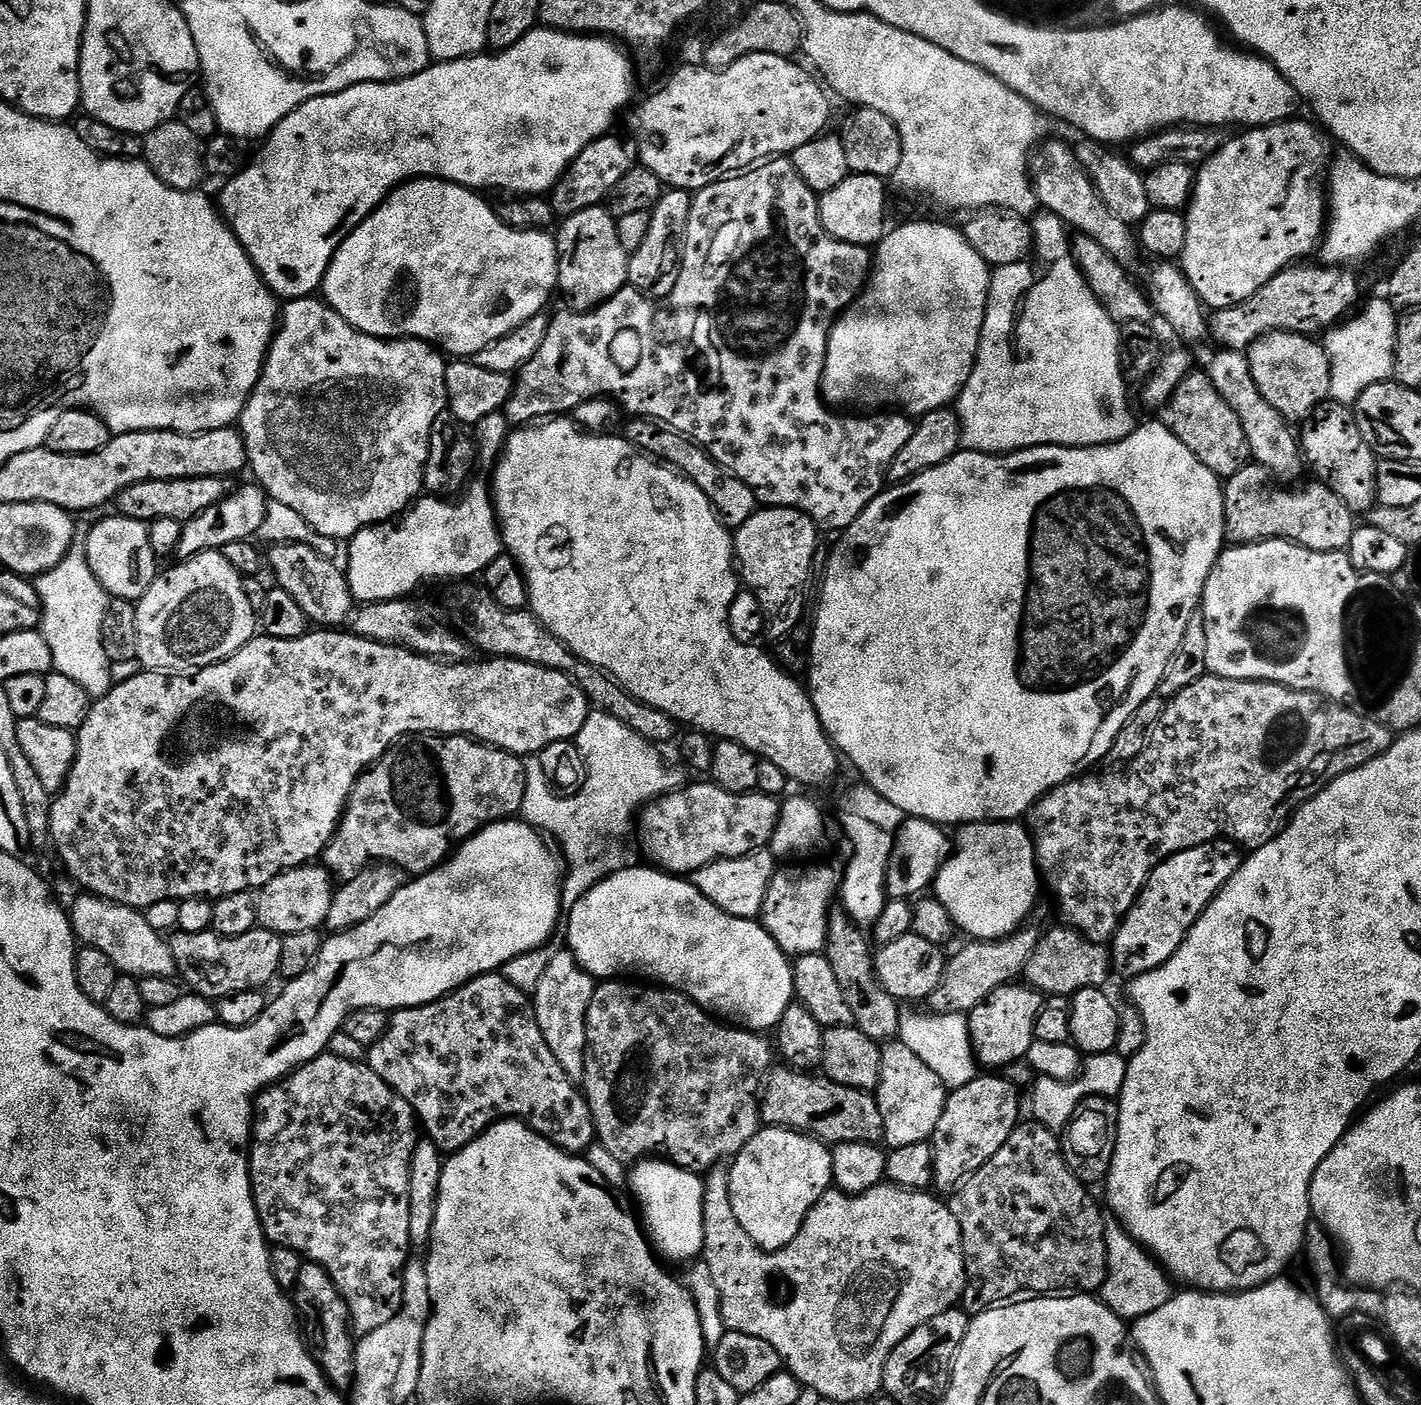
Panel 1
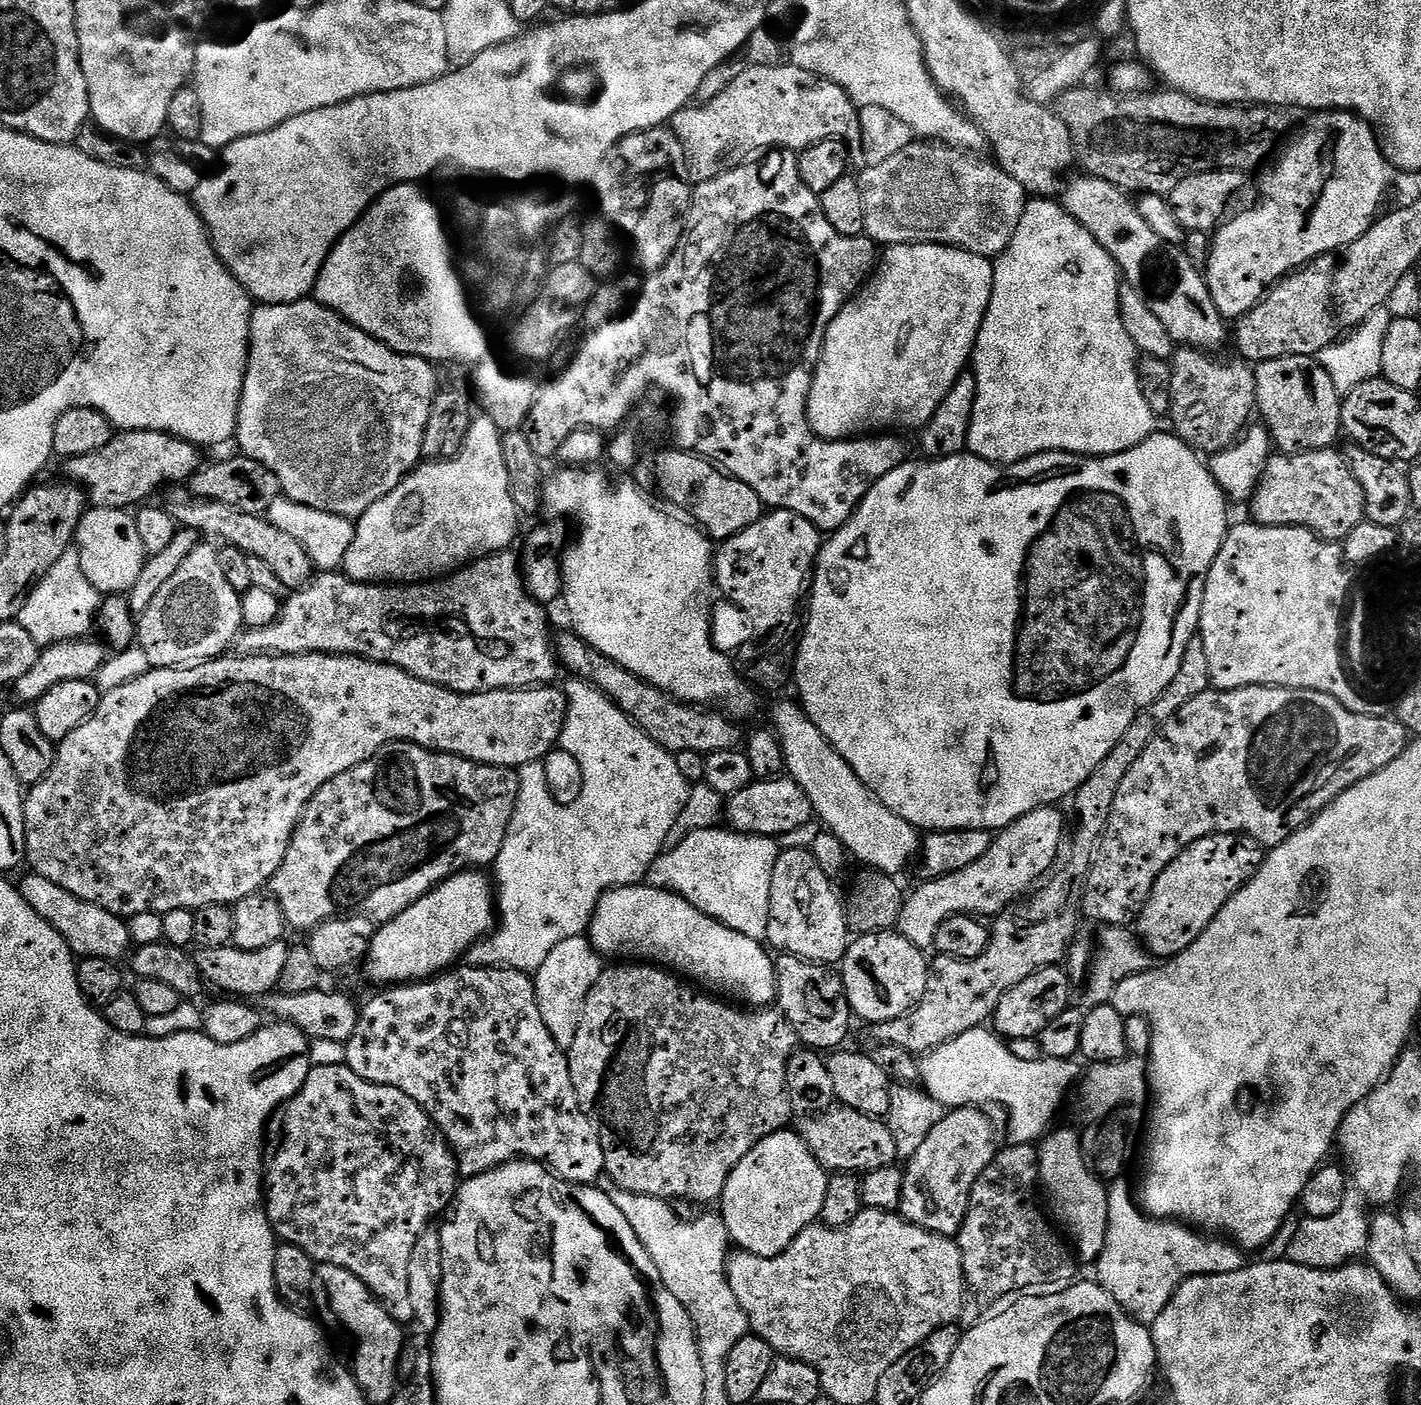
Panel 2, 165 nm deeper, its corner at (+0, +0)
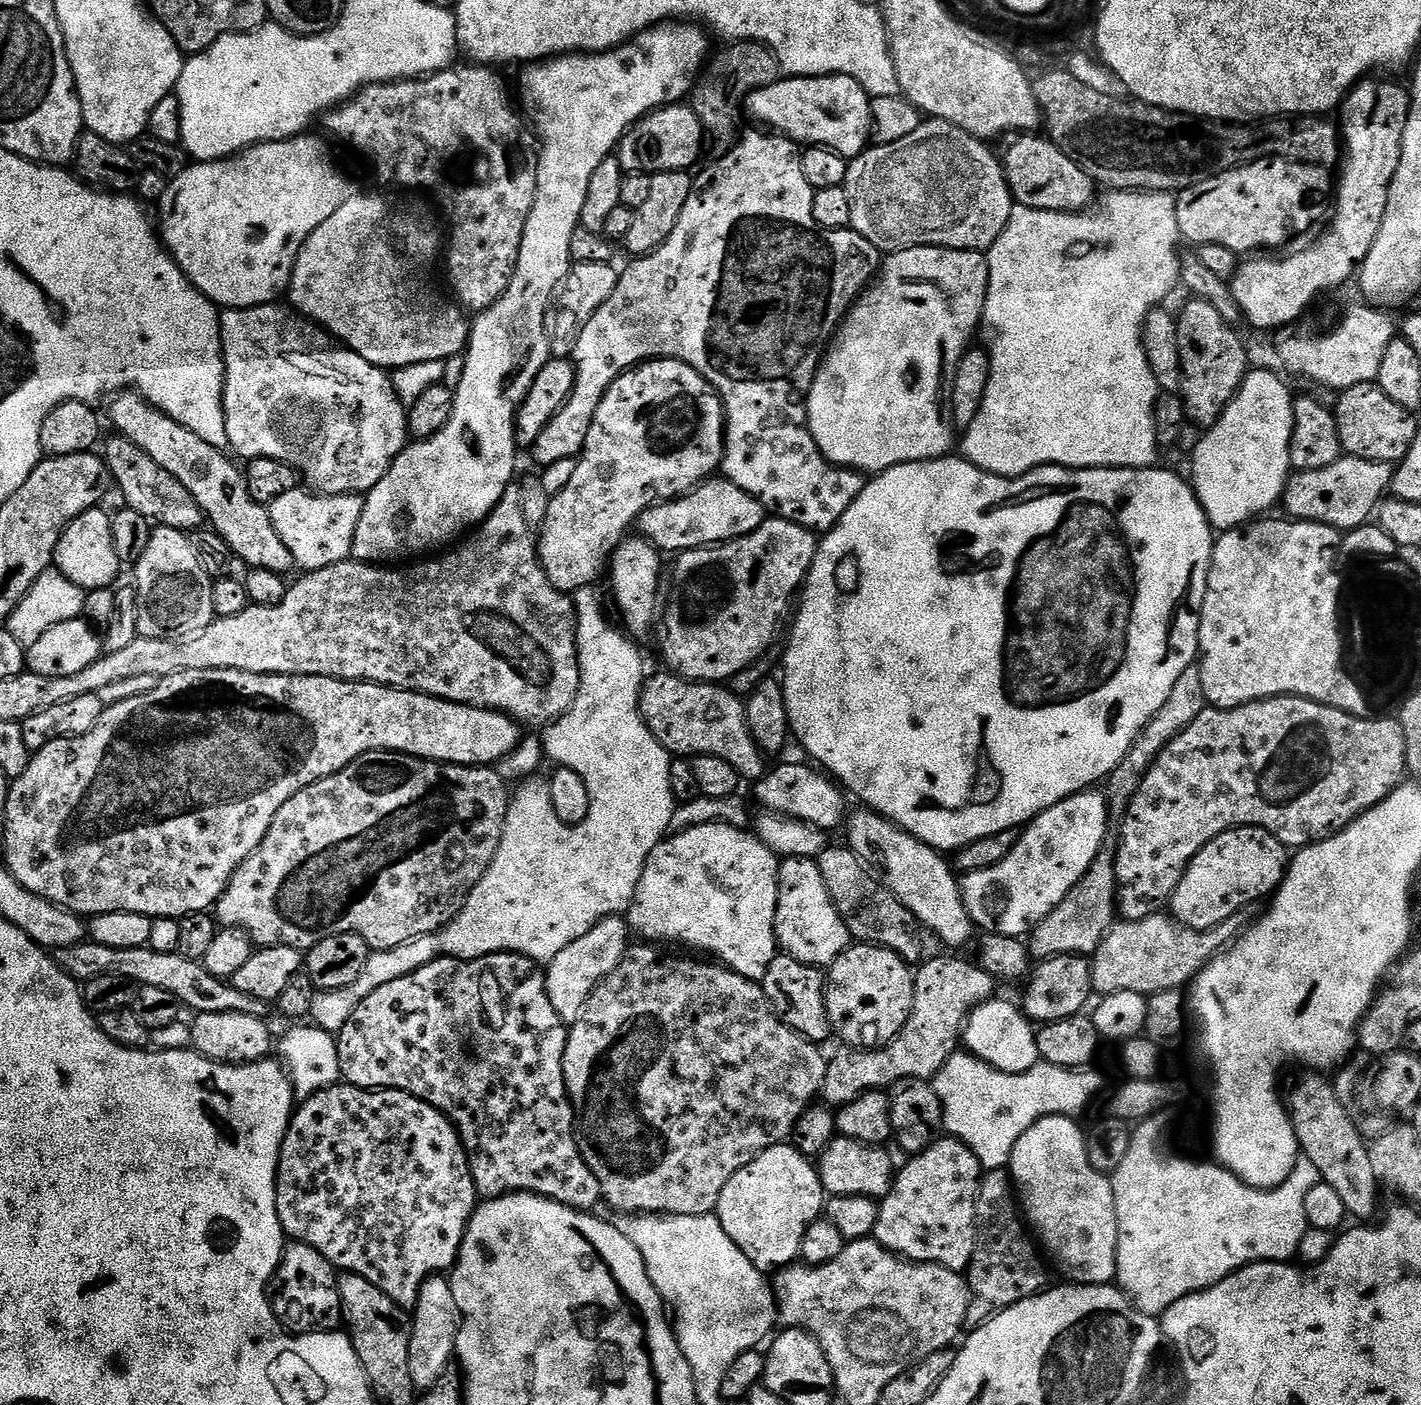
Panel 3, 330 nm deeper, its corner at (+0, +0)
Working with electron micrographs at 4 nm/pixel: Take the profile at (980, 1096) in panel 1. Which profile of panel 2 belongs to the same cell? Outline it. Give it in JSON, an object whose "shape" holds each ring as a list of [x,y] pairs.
{"shape":[[[979,1107],[945,1111],[922,1146],[906,1160],[899,1215],[939,1236],[959,1237],[970,1206],[974,1182],[994,1162],[998,1151],[996,1128]]]}

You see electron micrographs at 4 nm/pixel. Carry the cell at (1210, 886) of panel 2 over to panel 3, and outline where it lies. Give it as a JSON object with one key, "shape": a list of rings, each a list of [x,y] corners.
{"shape":[[[1232,828],[1228,832],[1218,834],[1218,838],[1214,838],[1209,844],[1202,846],[1202,850],[1198,850],[1198,854],[1184,869],[1182,882],[1178,882],[1170,901],[1170,915],[1182,926],[1190,926],[1194,930],[1216,928],[1235,912],[1247,909],[1247,904],[1252,904],[1263,896],[1271,897],[1284,881],[1289,863],[1289,849],[1265,828]]]}

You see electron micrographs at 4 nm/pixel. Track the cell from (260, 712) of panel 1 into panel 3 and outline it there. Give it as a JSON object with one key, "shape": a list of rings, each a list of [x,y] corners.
{"shape":[[[186,670],[157,679],[146,694],[107,705],[94,730],[81,736],[71,736],[69,740],[55,740],[42,746],[42,750],[33,752],[26,770],[8,786],[6,814],[2,818],[3,863],[11,876],[26,886],[26,890],[38,894],[38,898],[46,898],[68,908],[81,918],[129,912],[175,920],[192,912],[215,909],[238,866],[242,866],[242,862],[246,862],[246,858],[258,850],[262,838],[266,838],[266,830],[270,830],[274,814],[278,814],[278,810],[282,810],[282,806],[286,806],[286,802],[290,802],[298,790],[342,770],[347,764],[353,764],[362,754],[405,752],[408,756],[420,756],[423,760],[436,760],[440,764],[492,766],[513,752],[521,739],[521,725],[503,712],[455,704],[453,700],[443,700],[421,692],[407,692],[401,688],[388,688],[384,684],[335,680],[325,676],[259,676],[242,670]]]}

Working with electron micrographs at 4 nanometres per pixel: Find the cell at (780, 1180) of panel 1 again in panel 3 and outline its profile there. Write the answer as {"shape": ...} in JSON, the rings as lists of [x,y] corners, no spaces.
{"shape":[[[791,1143],[775,1144],[770,1150],[758,1154],[750,1166],[742,1166],[730,1182],[726,1182],[726,1190],[722,1190],[720,1201],[714,1215],[722,1222],[722,1230],[754,1262],[754,1266],[761,1270],[780,1270],[791,1265],[800,1256],[802,1238],[806,1230],[825,1211],[826,1193],[817,1165],[811,1159],[797,1150]]]}

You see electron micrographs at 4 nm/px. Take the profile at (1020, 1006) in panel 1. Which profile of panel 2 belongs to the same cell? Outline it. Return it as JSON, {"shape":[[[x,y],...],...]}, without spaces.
{"shape":[[[1049,966],[1038,970],[1030,978],[1026,978],[1026,982],[1018,982],[1014,990],[1007,992],[1002,1002],[998,1002],[990,1024],[996,1035],[1005,1041],[1034,1040],[1072,1003],[1072,983],[1067,971],[1060,966]]]}

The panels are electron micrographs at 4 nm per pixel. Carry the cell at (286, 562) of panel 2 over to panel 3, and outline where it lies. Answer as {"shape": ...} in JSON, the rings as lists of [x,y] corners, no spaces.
{"shape":[[[112,434],[107,440],[108,437],[103,441],[102,455],[112,472],[115,487],[118,492],[120,488],[124,495],[123,503],[127,507],[145,516],[149,522],[165,528],[177,528],[180,532],[191,533],[192,528],[205,523],[205,512],[194,500],[190,490],[186,490],[186,486],[182,486],[182,482],[178,482],[174,474],[162,470],[162,466],[158,466],[158,462],[154,462],[154,458],[146,454],[146,450],[134,446],[134,442],[119,434]]]}

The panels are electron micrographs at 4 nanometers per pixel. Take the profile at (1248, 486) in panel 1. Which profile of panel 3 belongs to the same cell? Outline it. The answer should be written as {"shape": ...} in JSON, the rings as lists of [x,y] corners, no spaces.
{"shape":[[[1341,455],[1339,460],[1322,470],[1306,470],[1289,475],[1284,488],[1282,508],[1293,520],[1325,524],[1343,534],[1369,523],[1392,487],[1394,468],[1383,460],[1363,460],[1357,456]]]}

